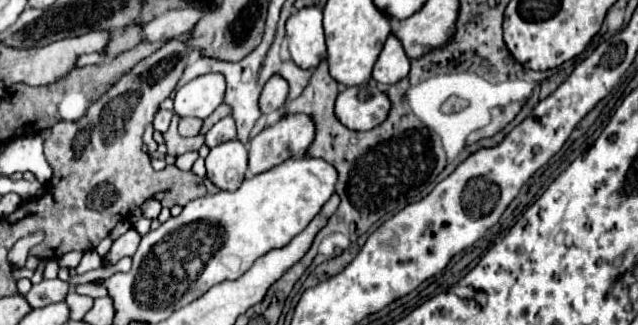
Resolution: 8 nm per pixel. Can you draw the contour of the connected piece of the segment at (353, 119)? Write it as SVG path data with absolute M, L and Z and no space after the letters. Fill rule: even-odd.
M347 87L337 95L335 117L351 131L369 131L385 121L389 105L389 97L379 89Z

